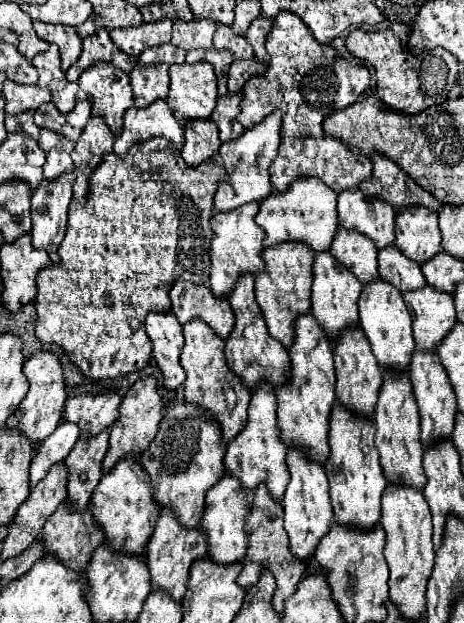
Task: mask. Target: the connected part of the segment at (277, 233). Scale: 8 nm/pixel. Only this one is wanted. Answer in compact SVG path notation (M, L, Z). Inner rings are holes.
M316 176L298 178L288 186L286 192L272 190L272 194L260 202L260 212L256 214L256 222L266 232L266 238L264 238L266 248L286 240L302 240L308 246L312 246L316 252L328 250L338 228L336 192L330 190Z

